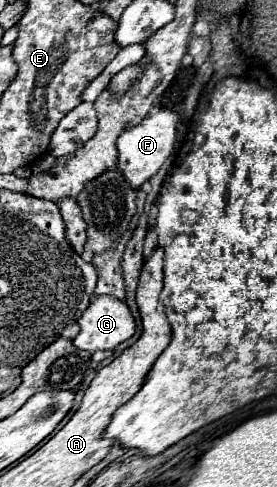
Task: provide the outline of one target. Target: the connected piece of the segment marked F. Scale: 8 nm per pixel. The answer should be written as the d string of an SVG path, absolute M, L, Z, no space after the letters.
M160 109L154 115L148 115L140 125L134 129L126 129L126 133L120 135L118 139L118 171L128 179L128 185L138 189L144 181L148 181L162 163L170 157L176 141L176 123L178 123L178 113L174 109Z

